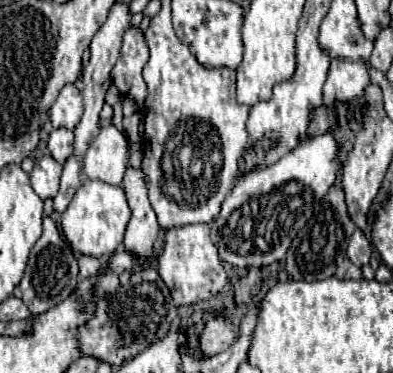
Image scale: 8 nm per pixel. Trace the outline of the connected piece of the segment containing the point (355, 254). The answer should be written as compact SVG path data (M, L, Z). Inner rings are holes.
M360 229L354 231L350 243L348 243L348 257L354 265L362 267L370 261L370 255L372 255L372 245L370 241L364 237L364 233Z

